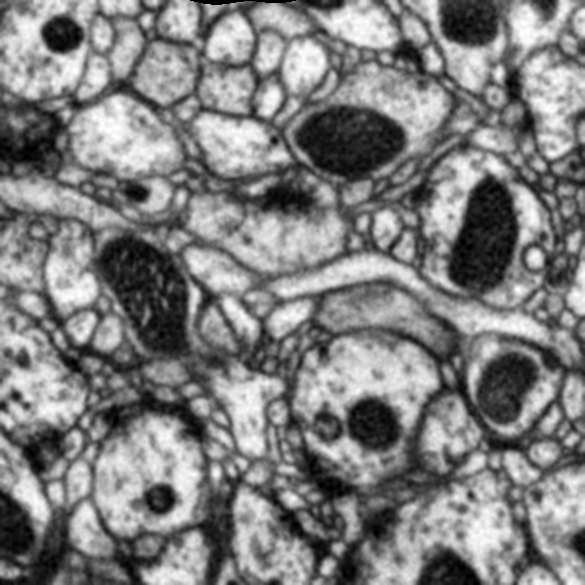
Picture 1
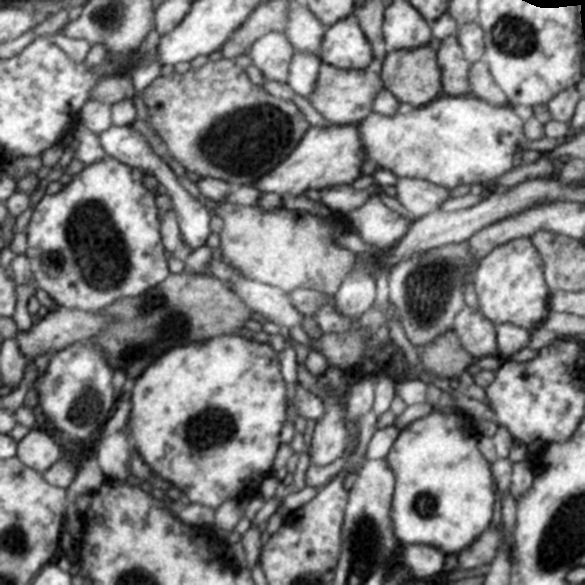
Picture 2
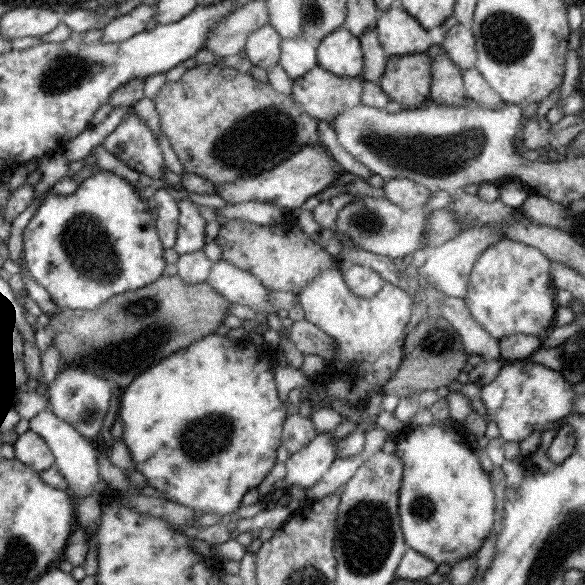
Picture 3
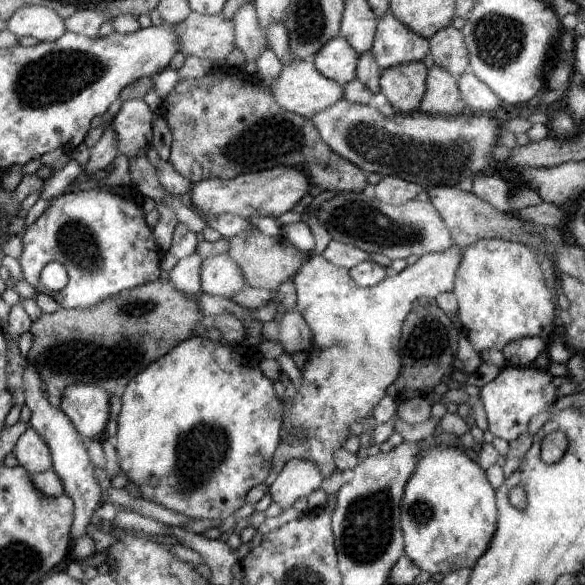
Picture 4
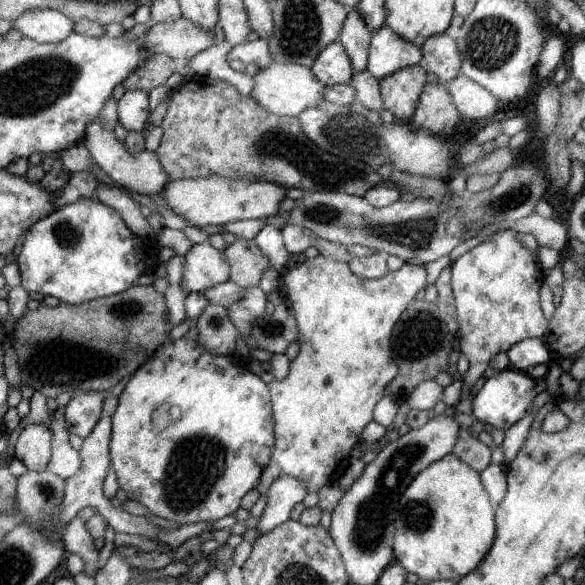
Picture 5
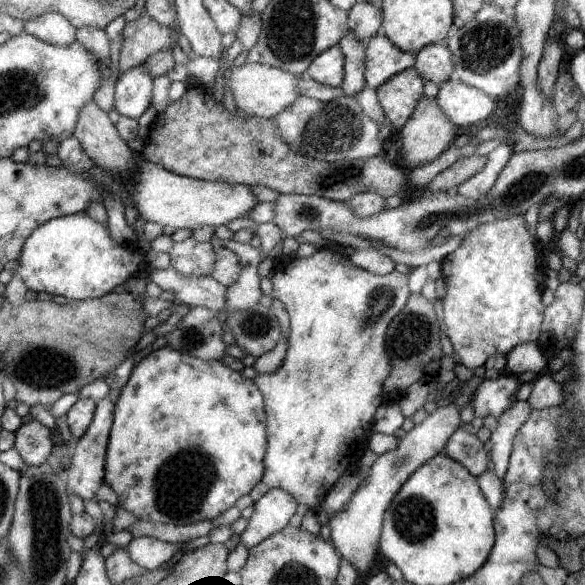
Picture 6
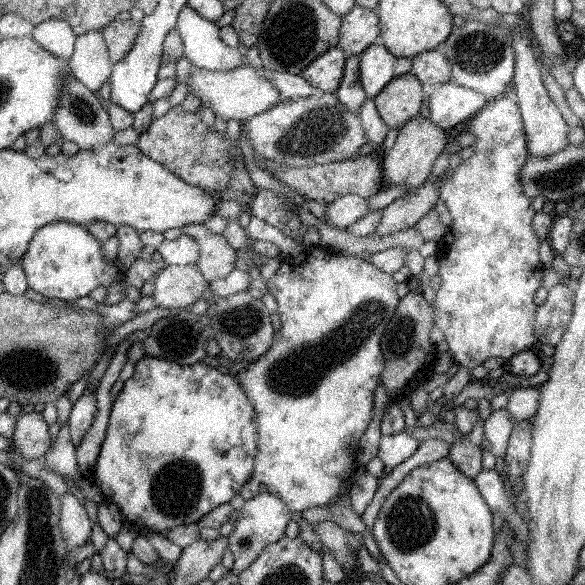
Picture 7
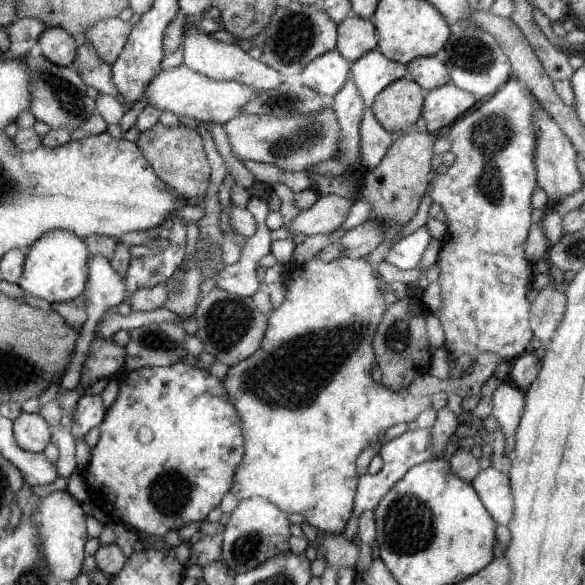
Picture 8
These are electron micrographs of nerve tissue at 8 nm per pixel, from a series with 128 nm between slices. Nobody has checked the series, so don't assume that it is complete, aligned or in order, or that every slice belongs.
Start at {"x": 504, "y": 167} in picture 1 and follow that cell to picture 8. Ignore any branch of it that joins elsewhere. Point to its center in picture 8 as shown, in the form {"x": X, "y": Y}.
{"x": 56, "y": 268}

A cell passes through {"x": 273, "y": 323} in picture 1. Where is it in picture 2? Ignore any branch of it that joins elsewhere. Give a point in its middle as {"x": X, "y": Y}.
{"x": 275, "y": 304}

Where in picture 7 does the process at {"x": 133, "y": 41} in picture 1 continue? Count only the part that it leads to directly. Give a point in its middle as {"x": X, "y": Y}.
{"x": 418, "y": 144}

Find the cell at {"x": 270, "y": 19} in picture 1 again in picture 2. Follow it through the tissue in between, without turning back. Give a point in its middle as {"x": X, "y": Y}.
{"x": 270, "y": 17}

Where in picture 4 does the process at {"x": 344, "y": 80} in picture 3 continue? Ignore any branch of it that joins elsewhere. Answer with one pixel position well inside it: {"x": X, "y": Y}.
{"x": 302, "y": 88}

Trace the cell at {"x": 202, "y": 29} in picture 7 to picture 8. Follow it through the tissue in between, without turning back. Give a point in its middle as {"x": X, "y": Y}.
{"x": 220, "y": 61}

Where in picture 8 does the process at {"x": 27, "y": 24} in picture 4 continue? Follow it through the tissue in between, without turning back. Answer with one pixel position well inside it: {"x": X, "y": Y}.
{"x": 58, "y": 46}

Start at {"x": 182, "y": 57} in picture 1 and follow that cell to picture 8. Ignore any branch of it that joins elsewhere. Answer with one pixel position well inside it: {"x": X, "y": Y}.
{"x": 400, "y": 106}

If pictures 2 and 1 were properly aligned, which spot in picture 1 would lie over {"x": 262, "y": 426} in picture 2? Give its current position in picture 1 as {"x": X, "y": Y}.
{"x": 322, "y": 426}

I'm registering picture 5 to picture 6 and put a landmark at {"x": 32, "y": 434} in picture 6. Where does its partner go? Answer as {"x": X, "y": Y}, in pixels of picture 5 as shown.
{"x": 32, "y": 434}

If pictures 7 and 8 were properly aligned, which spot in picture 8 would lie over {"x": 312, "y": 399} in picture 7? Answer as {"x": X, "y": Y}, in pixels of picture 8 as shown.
{"x": 312, "y": 399}

